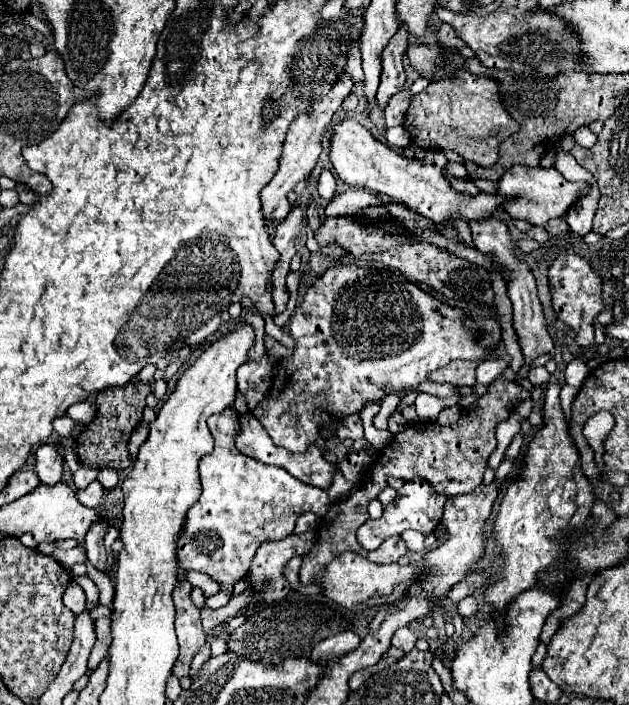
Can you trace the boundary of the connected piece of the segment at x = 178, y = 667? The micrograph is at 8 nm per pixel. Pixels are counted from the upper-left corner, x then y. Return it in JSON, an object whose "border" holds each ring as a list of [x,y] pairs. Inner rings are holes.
{"border":[[[179,581],[175,591],[173,591],[173,601],[175,601],[175,609],[177,609],[177,617],[175,617],[175,629],[177,629],[177,637],[179,637],[179,659],[173,667],[173,675],[183,677],[189,675],[189,665],[191,659],[199,653],[199,649],[205,645],[205,633],[201,627],[201,619],[199,619],[199,609],[193,605],[191,601],[191,583],[187,581]]]}

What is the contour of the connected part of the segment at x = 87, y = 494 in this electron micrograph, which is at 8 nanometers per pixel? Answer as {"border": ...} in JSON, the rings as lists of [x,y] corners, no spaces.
{"border":[[[93,481],[85,489],[79,489],[75,495],[77,495],[77,501],[81,505],[87,505],[87,507],[97,509],[99,503],[101,503],[101,497],[103,497],[103,487],[101,487],[99,481]]]}

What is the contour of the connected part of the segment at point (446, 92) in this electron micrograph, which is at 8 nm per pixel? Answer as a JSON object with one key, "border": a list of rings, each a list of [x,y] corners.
{"border":[[[467,71],[457,73],[453,79],[431,81],[421,93],[411,97],[403,127],[409,131],[415,145],[455,151],[465,161],[473,161],[481,167],[493,167],[499,157],[501,141],[517,133],[517,121],[505,111],[497,81]]]}

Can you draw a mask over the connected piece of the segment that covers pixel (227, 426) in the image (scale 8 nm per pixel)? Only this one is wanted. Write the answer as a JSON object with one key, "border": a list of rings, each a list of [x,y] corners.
{"border":[[[229,407],[213,417],[209,417],[209,429],[215,437],[215,449],[205,455],[199,463],[201,469],[201,497],[193,505],[193,509],[187,511],[187,527],[183,529],[179,543],[177,543],[177,559],[181,569],[195,569],[201,573],[207,573],[215,577],[215,581],[223,587],[219,595],[213,597],[213,609],[219,609],[229,603],[233,585],[243,579],[249,571],[249,565],[253,561],[253,555],[257,553],[259,545],[267,539],[285,539],[287,535],[293,533],[295,521],[301,513],[315,513],[317,517],[323,517],[331,505],[329,495],[325,489],[317,489],[313,485],[301,483],[295,477],[291,477],[285,469],[281,467],[271,467],[259,461],[253,461],[245,457],[237,447],[233,437],[239,431],[239,413]]]}

